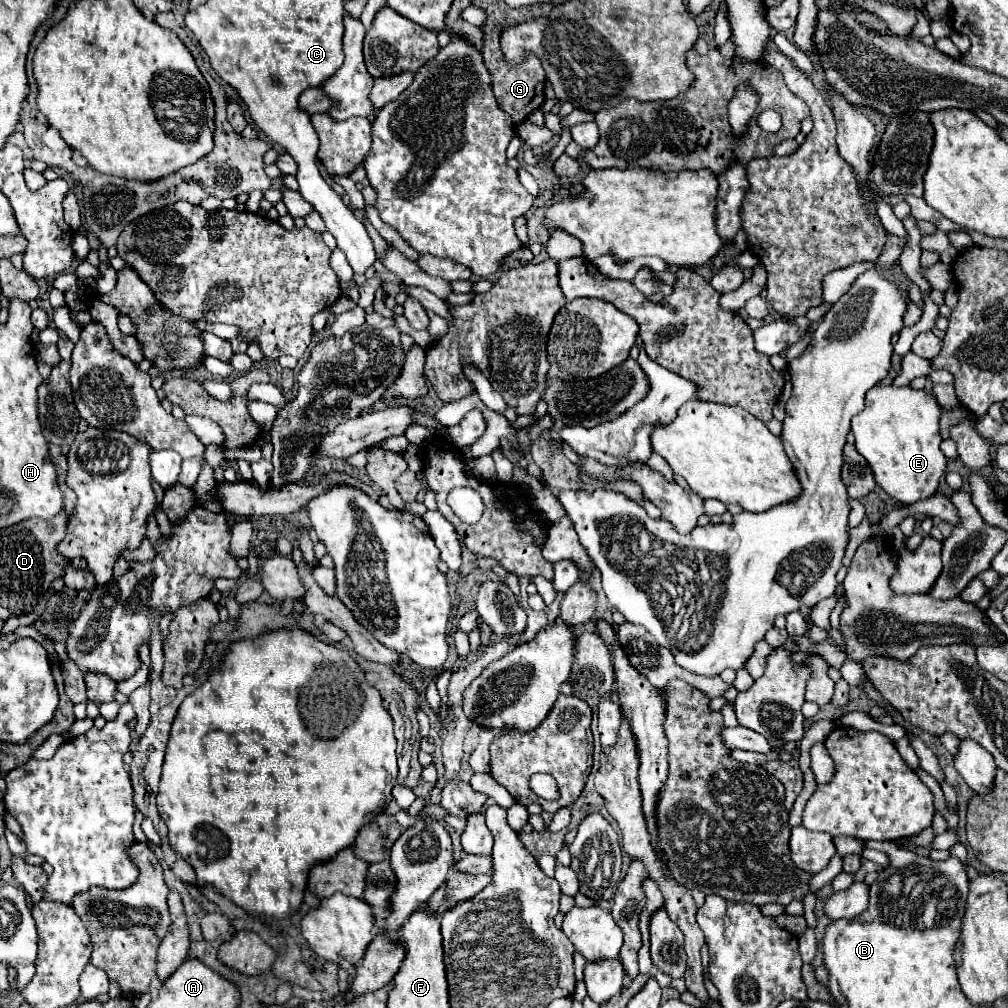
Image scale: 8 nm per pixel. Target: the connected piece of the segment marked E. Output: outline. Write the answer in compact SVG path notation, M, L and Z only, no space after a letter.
M874 386L866 394L864 410L852 418L856 450L872 468L876 484L904 506L932 496L946 472L946 456L940 450L940 408L936 398L910 386Z

